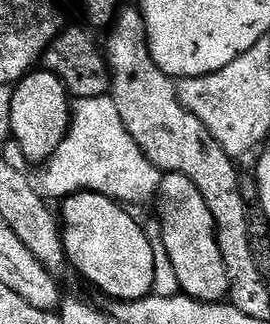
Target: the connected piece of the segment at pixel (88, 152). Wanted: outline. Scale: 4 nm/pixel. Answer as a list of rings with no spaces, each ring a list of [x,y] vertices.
[[[112,96],[76,98],[71,105],[69,130],[59,143],[55,155],[44,162],[39,180],[39,192],[46,199],[64,199],[77,193],[102,193],[113,201],[126,206],[152,202],[157,196],[157,188],[163,176],[160,169],[153,166],[139,151],[139,145],[123,127],[119,119],[119,107],[115,107]]]

